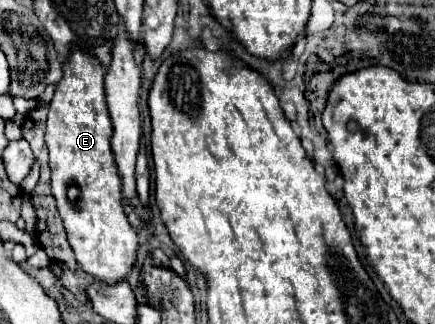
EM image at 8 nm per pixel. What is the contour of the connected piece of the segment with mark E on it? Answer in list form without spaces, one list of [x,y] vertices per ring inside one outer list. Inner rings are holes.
[[[72,46],[68,60],[62,64],[62,80],[56,84],[52,106],[48,106],[46,146],[50,152],[52,194],[56,198],[56,206],[68,232],[68,242],[74,250],[78,266],[106,284],[114,284],[130,274],[138,250],[136,230],[128,224],[122,208],[120,176],[110,150],[110,136],[112,122],[104,98],[104,68],[100,62],[96,62],[96,58],[92,58],[92,54],[78,50],[78,46]]]

